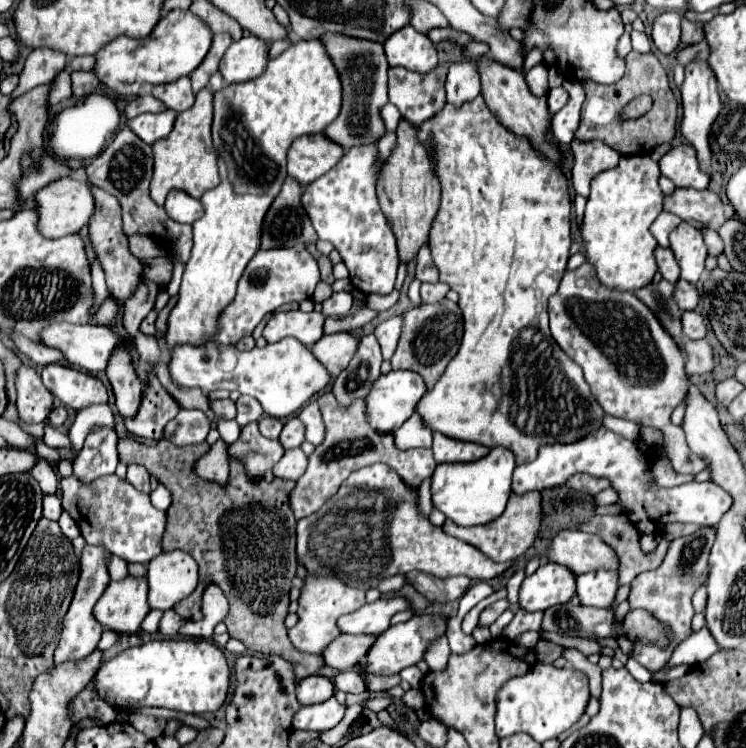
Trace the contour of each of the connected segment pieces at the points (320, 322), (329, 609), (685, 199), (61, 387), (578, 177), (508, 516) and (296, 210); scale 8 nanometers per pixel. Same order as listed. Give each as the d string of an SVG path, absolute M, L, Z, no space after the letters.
M278 311L268 319L264 337L268 343L276 343L290 335L300 339L306 347L312 347L324 335L324 321L326 317L322 311Z
M306 573L304 577L304 587L300 589L300 599L298 599L298 623L288 631L288 637L292 645L304 653L322 653L328 643L340 635L340 629L336 625L338 617L356 611L362 607L364 601L364 591L348 587L344 581L336 577L320 577L320 575L310 575Z
M674 189L674 193L664 195L664 211L678 215L682 221L696 221L692 225L714 231L726 221L722 199L712 189Z
M58 363L46 365L42 369L42 381L54 397L58 397L76 413L84 407L108 401L106 387L98 377L76 371L72 367L64 367Z
M572 141L570 149L574 155L574 167L572 167L572 179L570 179L572 187L578 195L588 197L590 181L598 173L616 167L620 155L604 143L576 143L576 141Z
M512 493L512 499L508 501L508 507L506 507L504 515L500 515L500 519L494 519L492 523L486 523L484 527L456 527L456 523L446 519L442 529L448 535L458 537L458 539L468 541L470 545L478 547L492 561L512 561L512 559L524 555L534 545L534 541L540 533L540 521L542 521L540 493L528 493L524 497L518 497Z
M286 177L282 191L270 205L262 227L262 249L294 247L298 243L316 243L316 231L300 203L302 185Z

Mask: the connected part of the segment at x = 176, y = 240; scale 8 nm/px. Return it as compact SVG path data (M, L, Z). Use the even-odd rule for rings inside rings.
M122 125L120 131L114 135L114 141L96 159L92 159L86 165L86 175L92 185L108 191L110 195L114 195L120 201L124 231L128 235L134 235L134 233L148 235L166 249L170 243L174 243L178 249L178 257L182 261L186 261L190 257L190 249L192 249L192 227L180 225L180 223L168 219L166 211L162 207L158 207L156 203L152 203L152 197L150 197L152 167L154 167L152 145L138 139L136 133L128 125Z

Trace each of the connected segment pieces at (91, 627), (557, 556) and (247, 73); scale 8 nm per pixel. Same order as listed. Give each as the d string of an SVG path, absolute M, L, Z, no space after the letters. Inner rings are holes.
M86 545L82 557L80 557L80 567L82 567L82 573L80 573L80 581L76 585L76 593L74 593L74 599L70 603L70 609L64 617L64 623L62 623L62 639L56 647L56 653L54 653L54 663L56 665L62 665L62 663L76 663L76 661L82 661L86 659L98 645L100 641L100 635L102 635L102 625L96 623L94 619L94 605L96 601L100 599L100 595L104 593L104 589L108 587L108 569L106 569L106 557L108 557L108 551L104 547L92 547L92 545Z
M562 531L548 547L548 561L570 567L576 575L598 571L598 569L618 569L620 559L616 551L604 543L598 535L582 531Z
M248 35L226 49L220 61L220 73L226 83L250 81L252 77L262 75L266 65L268 65L268 43L264 43L256 35Z

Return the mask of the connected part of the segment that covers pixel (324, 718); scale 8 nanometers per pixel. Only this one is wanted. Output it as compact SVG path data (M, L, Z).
M330 697L318 705L302 705L292 717L292 729L310 729L310 731L328 731L334 729L346 713L346 705L338 703L336 697Z

